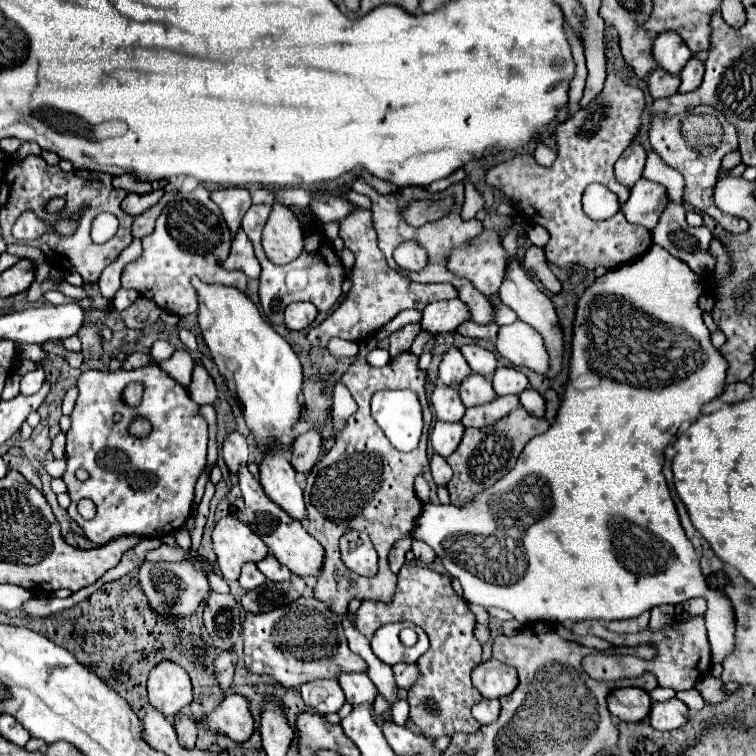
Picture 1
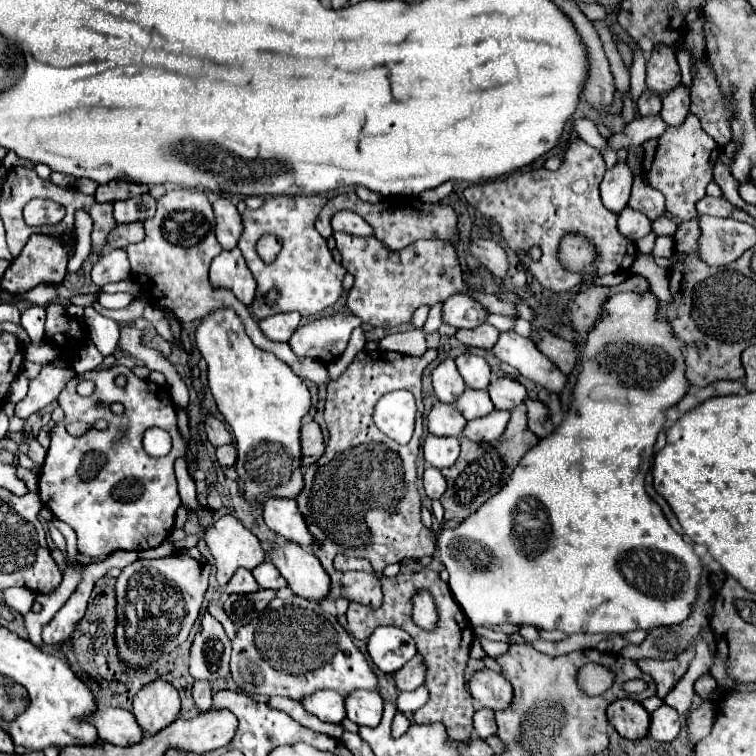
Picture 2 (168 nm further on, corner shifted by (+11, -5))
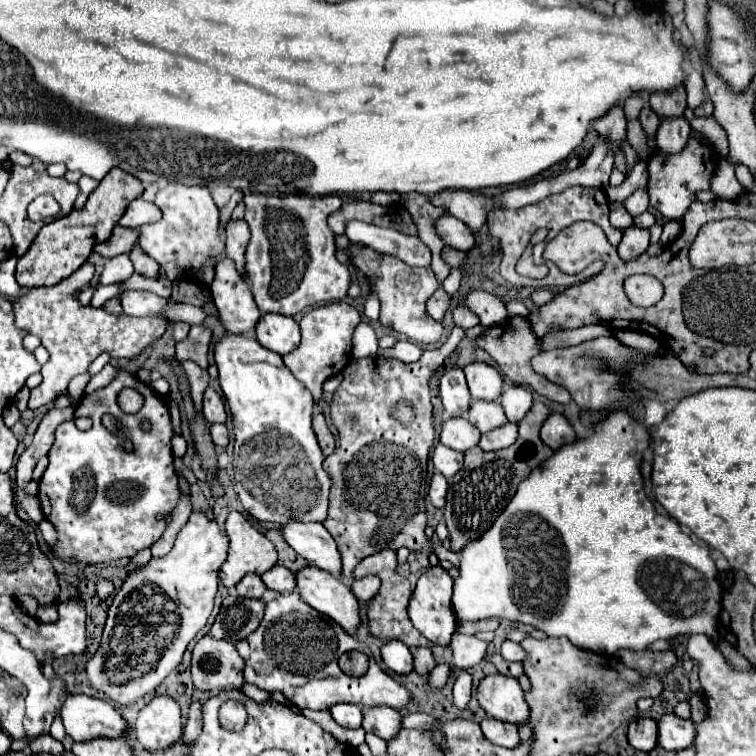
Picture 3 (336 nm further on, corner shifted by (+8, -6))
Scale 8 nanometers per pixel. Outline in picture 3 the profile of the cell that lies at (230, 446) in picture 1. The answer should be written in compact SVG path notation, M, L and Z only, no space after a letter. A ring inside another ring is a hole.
M207 388L205 390L203 414L205 414L205 420L211 422L211 424L225 424L227 422L227 414L225 414L223 402L221 402L219 394L213 388Z

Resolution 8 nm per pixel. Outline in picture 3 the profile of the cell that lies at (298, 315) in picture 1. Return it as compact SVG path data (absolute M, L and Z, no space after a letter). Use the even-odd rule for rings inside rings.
M263 314L255 330L257 330L257 340L261 342L261 346L281 356L291 352L301 338L299 324L293 318L281 316L281 314Z

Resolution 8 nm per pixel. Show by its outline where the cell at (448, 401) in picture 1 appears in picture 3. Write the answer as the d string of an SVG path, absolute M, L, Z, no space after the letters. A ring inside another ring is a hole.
M449 418L443 422L439 440L447 448L465 452L471 446L479 444L479 436L481 436L481 432L475 426L471 426L471 422L467 418Z

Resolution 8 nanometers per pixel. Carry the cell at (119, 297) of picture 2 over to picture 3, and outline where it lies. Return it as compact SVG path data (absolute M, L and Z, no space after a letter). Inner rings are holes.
M147 290L123 292L119 294L119 302L127 316L157 316L161 308L167 304L165 298Z

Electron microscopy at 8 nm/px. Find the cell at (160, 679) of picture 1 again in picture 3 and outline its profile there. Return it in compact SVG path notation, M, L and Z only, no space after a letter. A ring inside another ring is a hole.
M155 696L139 710L133 722L133 734L145 750L165 750L183 734L179 704L171 696Z

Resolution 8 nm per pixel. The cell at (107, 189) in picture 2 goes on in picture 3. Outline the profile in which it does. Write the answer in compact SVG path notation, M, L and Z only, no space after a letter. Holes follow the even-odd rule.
M119 168L111 170L99 182L99 186L89 194L89 200L83 210L73 210L69 216L63 216L41 228L27 254L17 262L17 272L15 272L17 284L23 288L53 286L63 278L67 278L69 274L73 274L89 258L95 242L97 244L105 242L111 236L111 230L123 216L125 206L129 206L129 202L141 194L143 194L143 186L135 176Z

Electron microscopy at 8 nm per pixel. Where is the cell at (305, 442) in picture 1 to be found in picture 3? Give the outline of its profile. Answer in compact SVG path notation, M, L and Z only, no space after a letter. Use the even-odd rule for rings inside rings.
M315 414L313 416L313 432L319 440L319 446L321 446L321 452L325 456L329 456L333 450L335 450L335 440L333 440L333 434L329 432L327 424L325 424L325 418L323 414Z

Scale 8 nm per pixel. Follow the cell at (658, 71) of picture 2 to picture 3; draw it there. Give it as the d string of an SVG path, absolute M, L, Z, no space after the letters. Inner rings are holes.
M677 86L675 90L667 90L667 92L651 92L649 104L659 116L681 116L687 106L685 88Z

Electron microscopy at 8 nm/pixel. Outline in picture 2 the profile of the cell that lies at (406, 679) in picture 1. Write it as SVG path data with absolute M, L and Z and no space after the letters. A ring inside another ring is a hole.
M416 653L416 657L412 657L400 671L394 673L394 679L400 691L412 691L424 683L424 673L426 673L424 659L420 657L420 653Z

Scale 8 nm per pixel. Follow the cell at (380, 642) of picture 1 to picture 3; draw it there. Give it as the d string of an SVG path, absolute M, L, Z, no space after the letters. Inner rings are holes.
M389 640L381 646L383 662L395 674L409 674L413 670L413 658L409 648L401 640Z

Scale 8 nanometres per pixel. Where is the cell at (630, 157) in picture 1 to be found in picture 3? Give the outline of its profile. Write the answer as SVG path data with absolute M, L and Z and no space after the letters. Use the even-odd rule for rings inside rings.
M613 202L611 204L611 224L615 228L621 228L621 230L625 230L627 226L633 224L633 218L627 212L627 208L623 206L623 202Z

